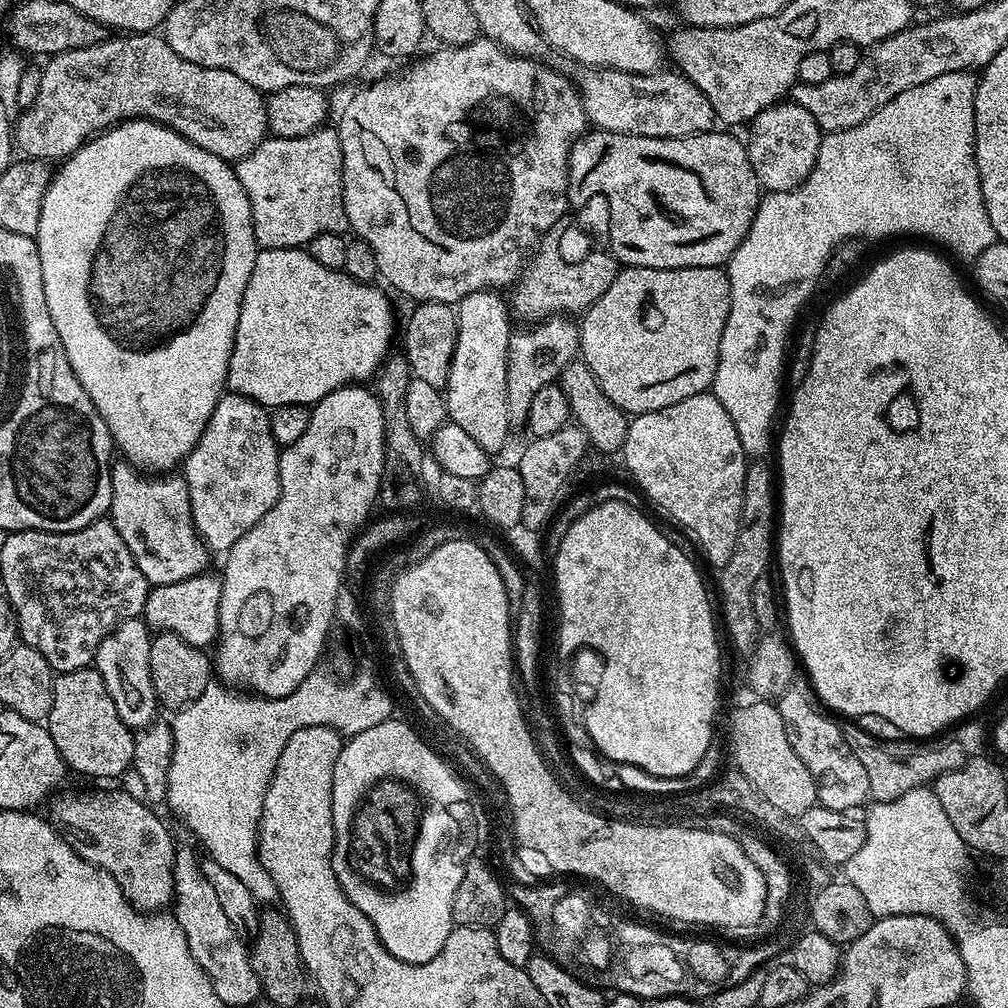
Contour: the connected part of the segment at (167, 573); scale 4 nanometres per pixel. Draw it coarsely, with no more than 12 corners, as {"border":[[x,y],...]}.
{"border":[[113,463],[110,519],[149,585],[209,571],[183,475]]}

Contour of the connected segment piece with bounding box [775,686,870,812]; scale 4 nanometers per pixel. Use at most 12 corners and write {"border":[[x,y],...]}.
{"border":[[799,686],[775,701],[819,807],[852,812],[870,778]]}

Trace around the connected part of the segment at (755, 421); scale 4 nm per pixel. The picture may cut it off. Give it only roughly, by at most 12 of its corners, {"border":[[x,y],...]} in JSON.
{"border":[[971,71],[821,139],[726,265],[711,393],[774,448],[800,307],[844,240],[997,243]]}

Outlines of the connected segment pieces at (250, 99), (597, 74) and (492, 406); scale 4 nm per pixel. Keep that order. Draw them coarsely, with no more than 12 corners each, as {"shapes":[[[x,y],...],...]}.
{"shapes":[[[160,34],[53,56],[15,147],[63,161],[122,120],[229,162],[265,93]],[[589,68],[589,121],[627,136],[693,136],[716,115],[679,71]],[[499,291],[456,311],[448,420],[482,450],[504,448],[514,331]]]}

